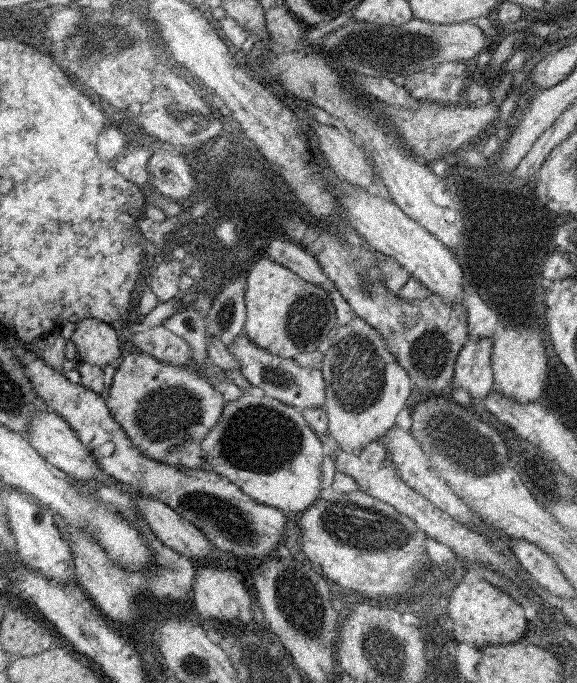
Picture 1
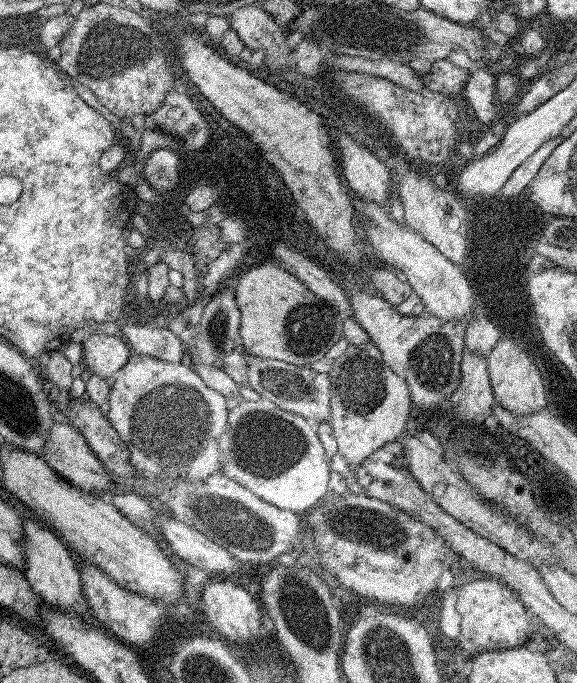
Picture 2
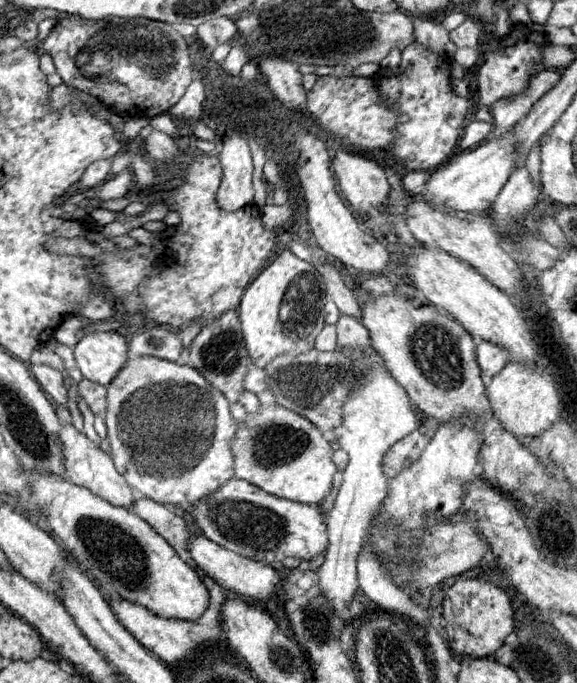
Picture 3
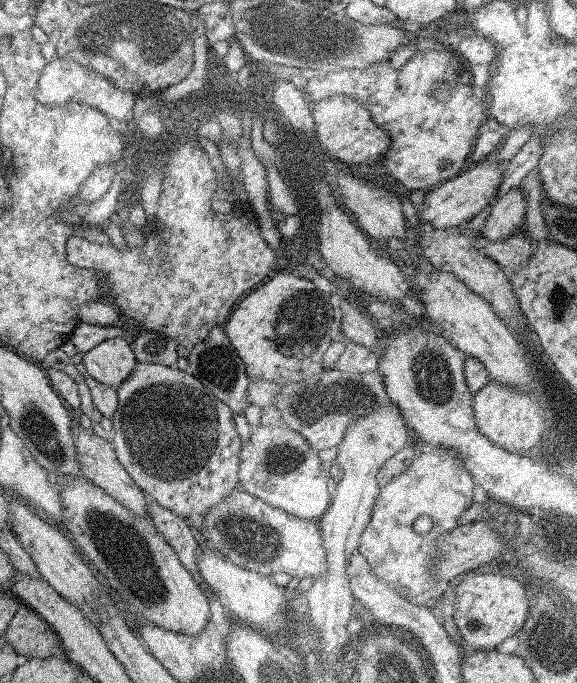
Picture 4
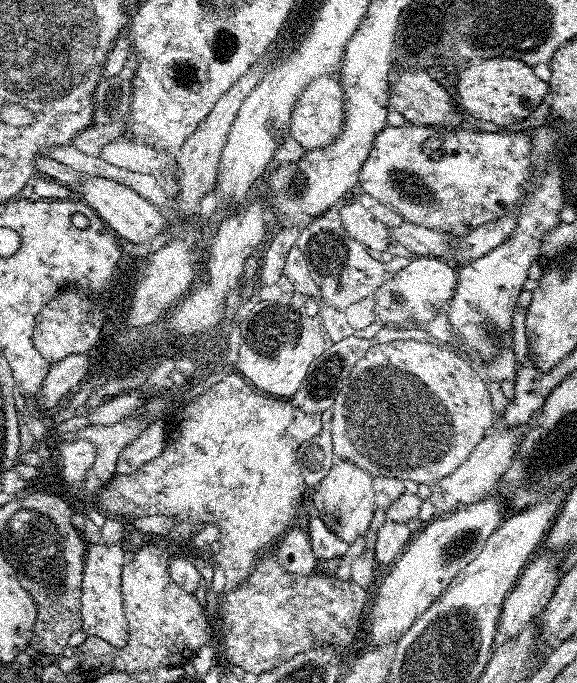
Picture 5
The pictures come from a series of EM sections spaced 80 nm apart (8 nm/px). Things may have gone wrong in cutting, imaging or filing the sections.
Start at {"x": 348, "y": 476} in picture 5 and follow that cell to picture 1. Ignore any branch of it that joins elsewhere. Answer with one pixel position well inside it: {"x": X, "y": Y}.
{"x": 97, "y": 343}

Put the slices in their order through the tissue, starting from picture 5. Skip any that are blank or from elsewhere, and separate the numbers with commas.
5, 4, 3, 2, 1

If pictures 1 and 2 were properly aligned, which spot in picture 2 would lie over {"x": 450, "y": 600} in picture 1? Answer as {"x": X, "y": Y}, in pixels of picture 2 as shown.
{"x": 454, "y": 602}

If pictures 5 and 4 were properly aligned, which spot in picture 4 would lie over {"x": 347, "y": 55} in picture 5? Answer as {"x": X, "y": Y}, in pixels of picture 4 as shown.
{"x": 558, "y": 477}

